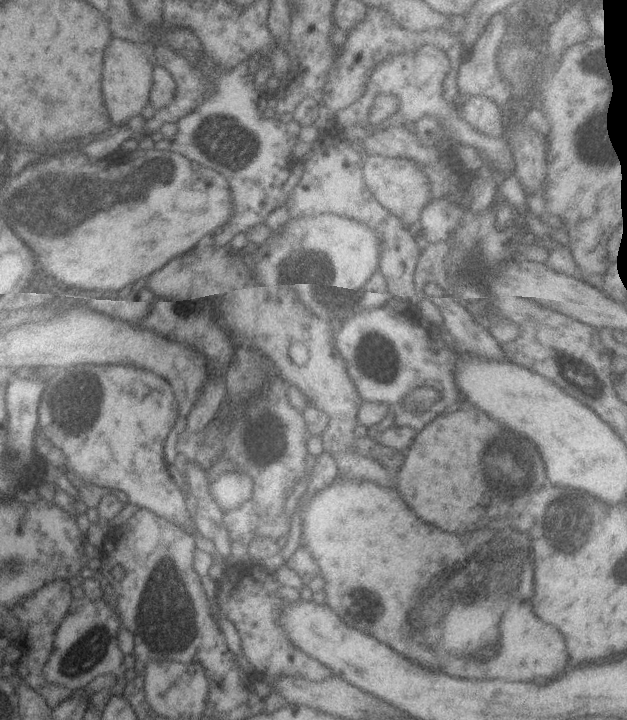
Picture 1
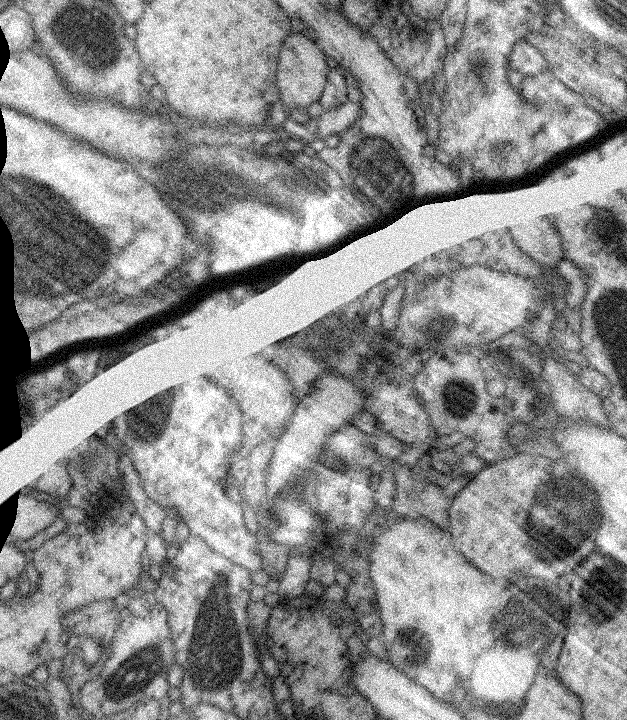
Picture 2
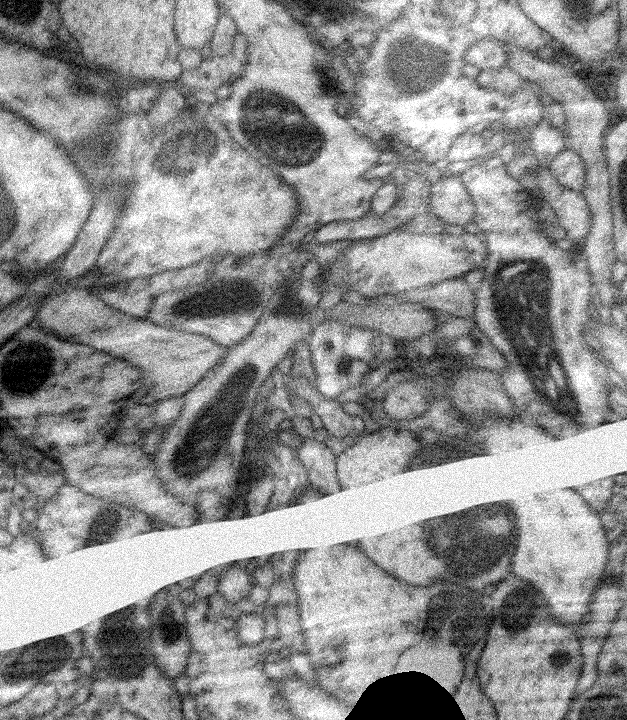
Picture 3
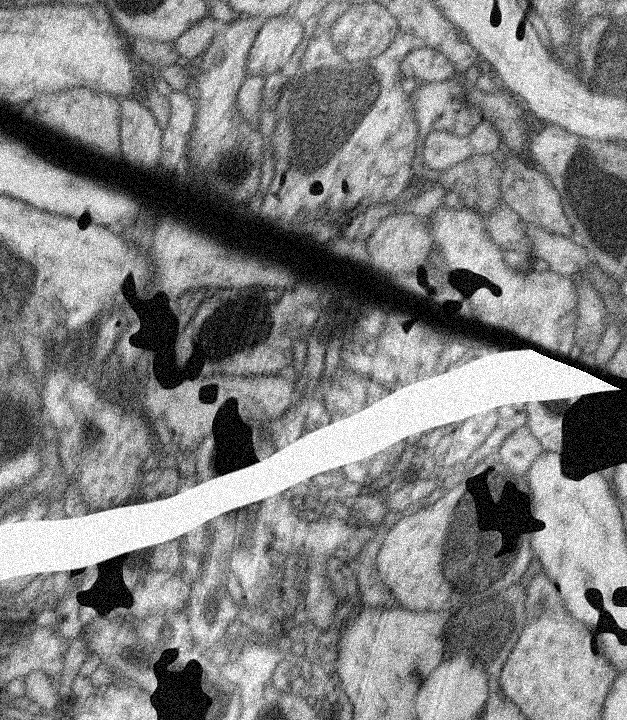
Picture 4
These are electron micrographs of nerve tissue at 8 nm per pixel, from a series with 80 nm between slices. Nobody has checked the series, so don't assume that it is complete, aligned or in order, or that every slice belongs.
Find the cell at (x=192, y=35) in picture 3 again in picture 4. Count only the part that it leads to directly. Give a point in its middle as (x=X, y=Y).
(x=140, y=138)

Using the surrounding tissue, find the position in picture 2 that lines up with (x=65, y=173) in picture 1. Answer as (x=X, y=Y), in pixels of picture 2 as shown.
(x=225, y=155)

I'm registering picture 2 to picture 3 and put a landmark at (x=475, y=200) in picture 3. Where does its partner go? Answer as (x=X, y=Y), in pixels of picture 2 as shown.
(x=551, y=226)

